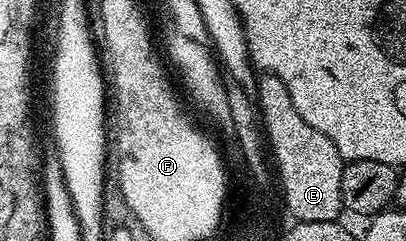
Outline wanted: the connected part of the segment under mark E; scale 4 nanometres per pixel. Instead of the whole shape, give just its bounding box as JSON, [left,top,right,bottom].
[256,74,344,219]

